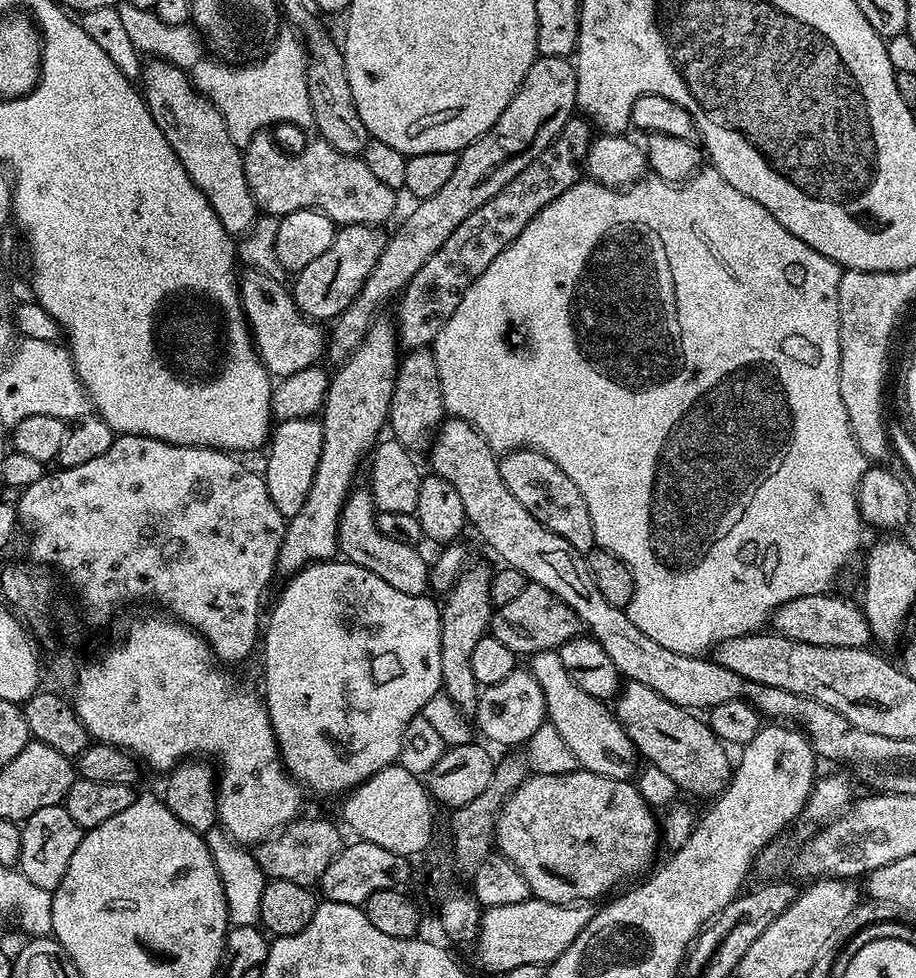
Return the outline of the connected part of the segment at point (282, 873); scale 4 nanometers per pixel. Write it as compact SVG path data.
M297 818L275 836L269 836L255 845L254 855L265 876L273 880L289 880L305 886L316 886L319 885L322 874L326 874L326 866L334 862L345 843L345 837L340 837L339 830L330 821Z

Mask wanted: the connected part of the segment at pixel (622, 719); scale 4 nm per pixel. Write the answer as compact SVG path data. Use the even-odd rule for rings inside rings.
M633 680L621 687L614 700L616 720L626 730L630 742L651 767L666 774L673 789L689 792L692 796L715 798L724 791L732 775L733 761L728 761L729 749L713 734L695 711L674 706L662 694Z

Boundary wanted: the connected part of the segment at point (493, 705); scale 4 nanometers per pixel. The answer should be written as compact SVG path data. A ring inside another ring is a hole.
M517 670L502 678L502 682L494 682L494 686L481 691L479 698L476 699L474 724L479 735L481 732L485 736L483 737L485 741L493 740L496 744L524 746L534 734L534 730L545 727L547 715L542 686L538 686L531 671Z

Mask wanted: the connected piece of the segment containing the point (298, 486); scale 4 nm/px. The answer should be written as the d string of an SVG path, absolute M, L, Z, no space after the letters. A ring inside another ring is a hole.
M308 416L279 421L270 433L270 443L266 448L268 461L262 467L262 475L270 502L274 502L278 514L285 518L298 514L306 503L306 496L310 494L314 470L318 470L318 458L322 458L323 429L324 425L319 419Z

